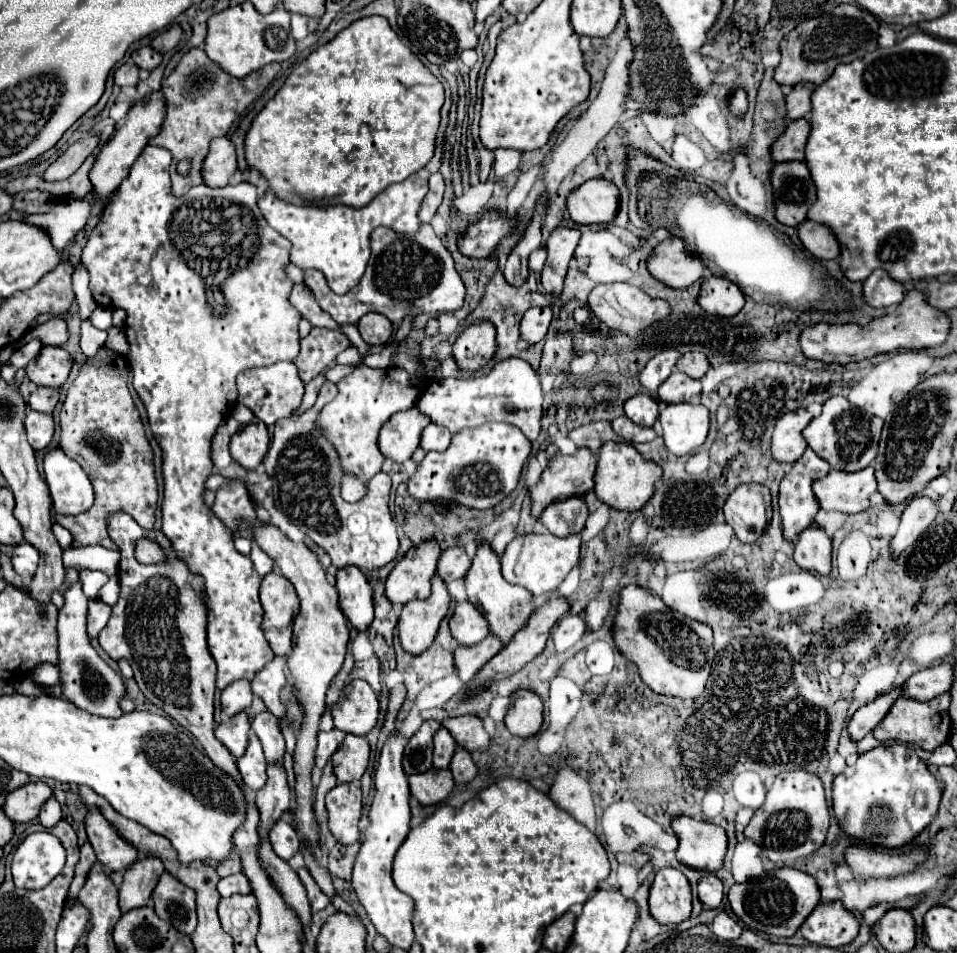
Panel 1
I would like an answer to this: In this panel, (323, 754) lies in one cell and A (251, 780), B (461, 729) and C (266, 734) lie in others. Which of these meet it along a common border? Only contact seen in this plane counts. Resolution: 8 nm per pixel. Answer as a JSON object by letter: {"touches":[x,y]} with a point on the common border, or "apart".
{"A":"apart","B":"apart","C":"apart"}

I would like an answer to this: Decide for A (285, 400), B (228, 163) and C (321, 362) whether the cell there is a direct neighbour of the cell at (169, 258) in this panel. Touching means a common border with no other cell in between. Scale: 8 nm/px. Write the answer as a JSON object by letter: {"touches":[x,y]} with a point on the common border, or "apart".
{"A":{"touches":[254,367]},"B":{"touches":[215,187]},"C":{"touches":[299,350]}}

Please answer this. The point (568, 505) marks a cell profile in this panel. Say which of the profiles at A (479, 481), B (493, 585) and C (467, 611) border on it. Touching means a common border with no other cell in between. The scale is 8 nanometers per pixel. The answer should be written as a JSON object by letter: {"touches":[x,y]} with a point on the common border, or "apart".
{"A":"apart","B":"apart","C":"apart"}

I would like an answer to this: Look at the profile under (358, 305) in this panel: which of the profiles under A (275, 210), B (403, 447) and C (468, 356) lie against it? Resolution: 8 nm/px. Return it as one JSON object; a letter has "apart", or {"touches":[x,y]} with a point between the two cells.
{"A":{"touches":[368,259]},"B":"apart","C":"apart"}

